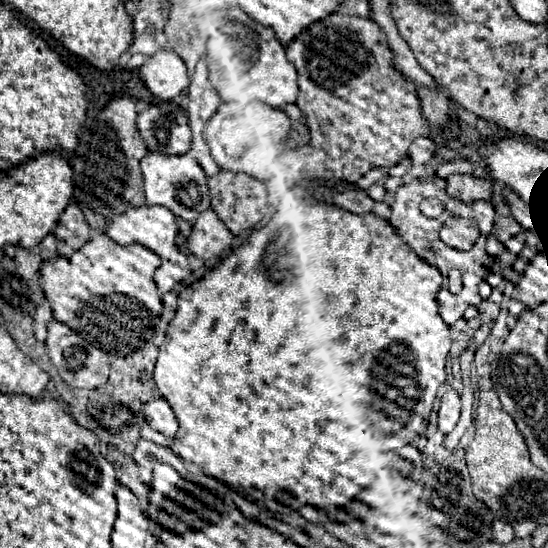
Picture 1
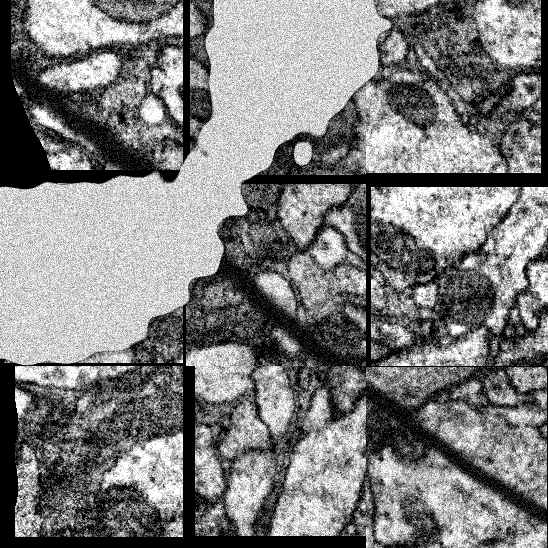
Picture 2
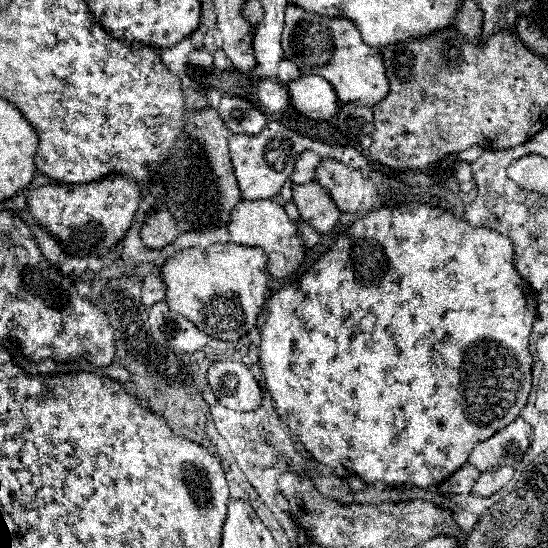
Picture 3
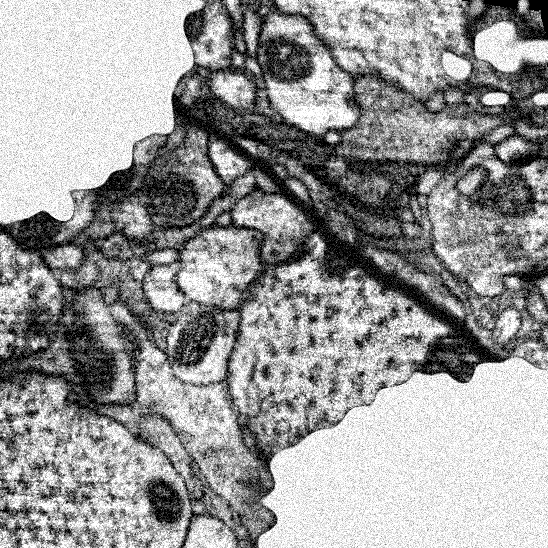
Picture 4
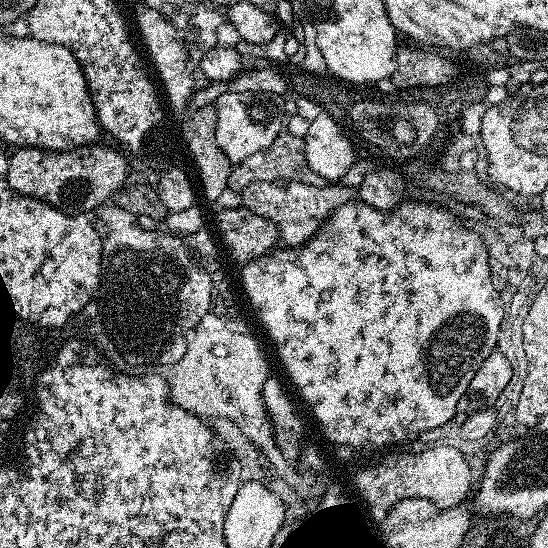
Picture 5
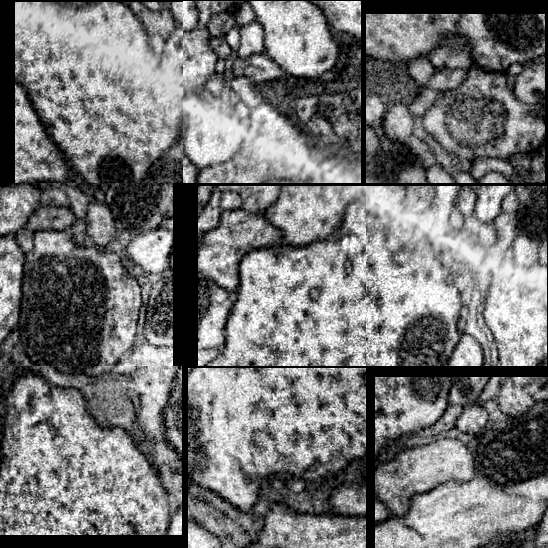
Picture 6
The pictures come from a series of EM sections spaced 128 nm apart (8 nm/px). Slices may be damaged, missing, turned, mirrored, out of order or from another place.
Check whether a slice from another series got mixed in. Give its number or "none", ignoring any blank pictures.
2

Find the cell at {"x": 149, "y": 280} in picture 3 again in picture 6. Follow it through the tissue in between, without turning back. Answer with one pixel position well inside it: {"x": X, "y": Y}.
{"x": 208, "y": 220}

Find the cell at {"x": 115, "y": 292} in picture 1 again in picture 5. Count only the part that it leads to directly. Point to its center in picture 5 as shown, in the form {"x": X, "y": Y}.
{"x": 235, "y": 238}

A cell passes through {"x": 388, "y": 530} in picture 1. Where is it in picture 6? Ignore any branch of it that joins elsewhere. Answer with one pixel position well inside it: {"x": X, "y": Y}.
{"x": 473, "y": 420}

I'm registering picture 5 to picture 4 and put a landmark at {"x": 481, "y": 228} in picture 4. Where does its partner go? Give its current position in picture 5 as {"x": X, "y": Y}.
{"x": 522, "y": 159}

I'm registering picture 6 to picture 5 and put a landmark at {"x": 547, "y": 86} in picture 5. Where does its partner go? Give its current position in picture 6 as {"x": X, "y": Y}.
{"x": 474, "y": 83}

